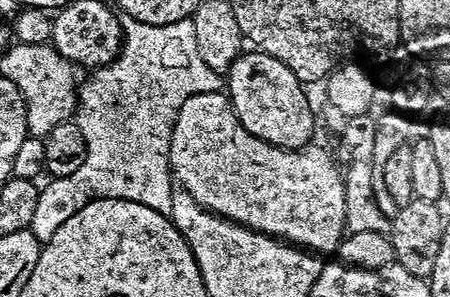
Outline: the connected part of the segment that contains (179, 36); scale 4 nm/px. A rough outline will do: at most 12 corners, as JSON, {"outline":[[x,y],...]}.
{"outline":[[191,19],[154,30],[154,96],[77,107],[86,162],[49,179],[40,241],[102,198],[171,217],[170,138],[182,102],[221,91]]}

